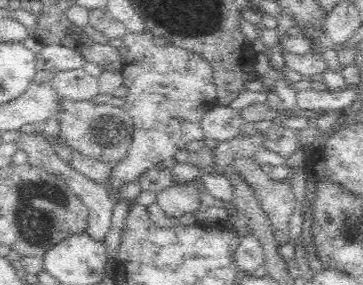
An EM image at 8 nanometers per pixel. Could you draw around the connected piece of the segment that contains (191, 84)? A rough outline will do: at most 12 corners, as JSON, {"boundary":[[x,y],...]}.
{"boundary":[[147,28],[126,32],[134,123],[113,189],[192,140],[215,105],[211,65]]}

